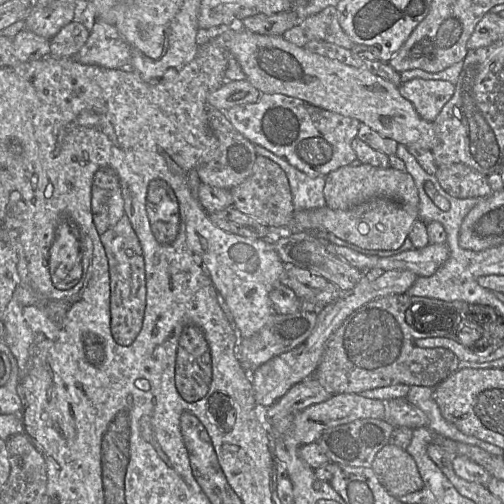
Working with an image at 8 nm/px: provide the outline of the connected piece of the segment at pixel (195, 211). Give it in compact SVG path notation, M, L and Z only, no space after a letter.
M192 196L185 211L185 232L189 248L198 255L216 288L219 298L232 318L239 338L257 333L272 316L269 292L280 283L285 264L271 246L272 240L249 238L229 233L213 224Z

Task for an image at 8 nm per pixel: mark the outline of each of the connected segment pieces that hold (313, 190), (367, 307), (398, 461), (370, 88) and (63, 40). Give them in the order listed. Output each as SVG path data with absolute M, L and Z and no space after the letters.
M254 145L254 147L257 155L274 161L285 172L290 187L294 212L325 206L323 188L326 176L311 177L292 166L286 159L277 156L266 148L259 145Z
M403 293L375 298L352 312L330 337L312 377L317 379L331 395L360 394L365 390L396 384L434 388L459 370L460 360L451 350L444 347L421 348L415 344L417 339L435 337L435 334L417 331L406 322L407 308L413 301L440 302L433 298L410 296Z
M386 444L376 454L371 468L385 489L397 499L423 488L417 464L406 449Z
M240 26L213 32L213 38L240 64L246 80L261 93L283 94L311 105L358 119L381 136L405 146L431 150L436 144L432 122L422 119L413 104L401 96L398 86L373 74L338 60L311 52L283 38L282 35L261 35Z
M73 20L50 40L50 56L74 58L87 42L89 33L81 22Z

